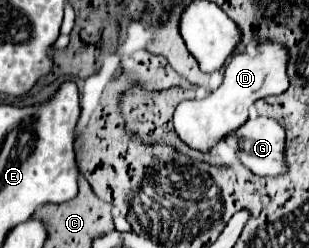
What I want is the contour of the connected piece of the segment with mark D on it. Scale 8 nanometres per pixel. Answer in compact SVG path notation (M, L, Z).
M255 37L255 55L249 51L233 53L229 63L225 65L225 77L217 91L209 93L203 99L183 101L177 105L175 111L175 131L179 137L193 149L207 151L209 139L223 139L225 135L233 133L247 121L247 109L259 99L269 95L281 95L289 89L289 77L287 77L287 63L289 63L289 51L285 45Z

